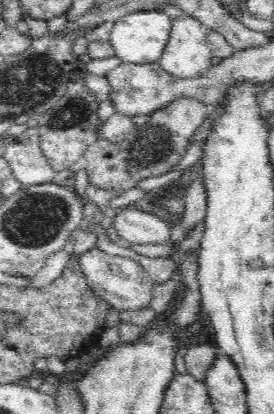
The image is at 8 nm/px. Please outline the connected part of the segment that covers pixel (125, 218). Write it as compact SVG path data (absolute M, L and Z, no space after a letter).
M139 209L119 210L113 222L119 238L129 244L161 244L172 236L165 220Z

